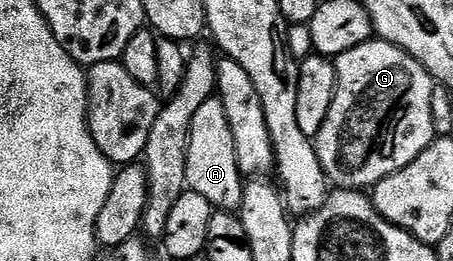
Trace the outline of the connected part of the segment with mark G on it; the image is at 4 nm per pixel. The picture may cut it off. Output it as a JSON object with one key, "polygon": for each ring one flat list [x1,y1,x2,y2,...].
{"polygon":[[379,37,335,56,334,62,336,92,326,121,314,140,318,161,325,179,333,188,363,192,390,177,390,173,398,173,398,169,410,165,410,161,414,161,414,157,418,157,418,153,425,151,437,138,434,121,430,117,434,80,414,57]]}

